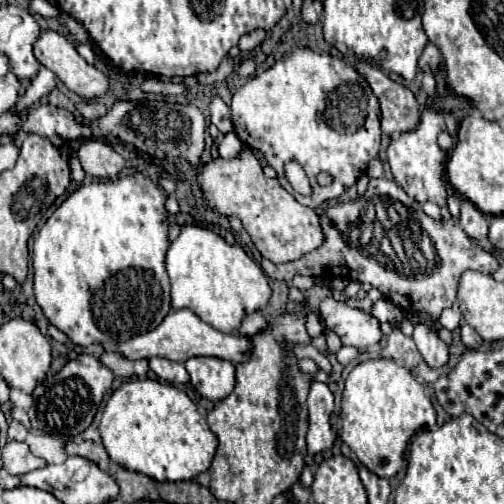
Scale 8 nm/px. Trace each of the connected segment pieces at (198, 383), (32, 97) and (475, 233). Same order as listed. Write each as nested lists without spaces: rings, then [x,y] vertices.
[[[189,358],[185,368],[191,376],[193,388],[207,400],[223,400],[235,386],[235,366],[219,358]]]
[[[41,66],[41,68],[39,68],[39,74],[31,80],[27,92],[23,94],[23,98],[19,100],[19,104],[15,106],[15,110],[17,110],[17,112],[23,112],[23,110],[25,110],[27,106],[31,106],[35,100],[47,96],[47,94],[55,88],[55,84],[57,84],[57,76],[55,76],[49,68]]]
[[[469,200],[463,202],[461,206],[461,218],[459,218],[459,224],[461,228],[465,230],[465,234],[473,240],[481,240],[487,236],[487,230],[489,230],[489,218],[485,214],[481,214],[477,210],[477,206]]]

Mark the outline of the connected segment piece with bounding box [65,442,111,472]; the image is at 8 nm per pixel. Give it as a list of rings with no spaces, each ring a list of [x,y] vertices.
[[[69,442],[67,448],[65,448],[67,454],[77,454],[77,456],[83,456],[83,458],[89,458],[93,460],[101,470],[109,472],[109,462],[111,458],[107,456],[105,448],[103,446],[97,446],[93,442],[81,442],[81,444],[75,444],[75,442]]]

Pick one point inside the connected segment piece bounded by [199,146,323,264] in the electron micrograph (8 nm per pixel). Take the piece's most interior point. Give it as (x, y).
(282, 229)

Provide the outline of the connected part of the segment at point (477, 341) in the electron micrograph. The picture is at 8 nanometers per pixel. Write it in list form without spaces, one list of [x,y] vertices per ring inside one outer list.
[[[463,324],[461,326],[461,342],[467,346],[467,348],[479,348],[481,346],[481,336],[469,326],[469,324]]]

